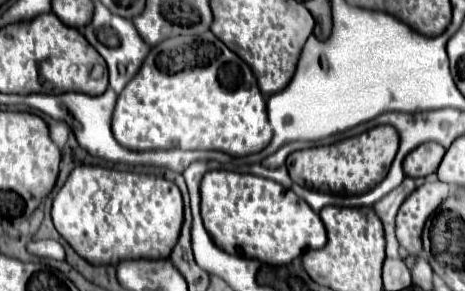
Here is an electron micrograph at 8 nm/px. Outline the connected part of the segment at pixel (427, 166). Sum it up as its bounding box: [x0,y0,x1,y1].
[402,143,446,177]

